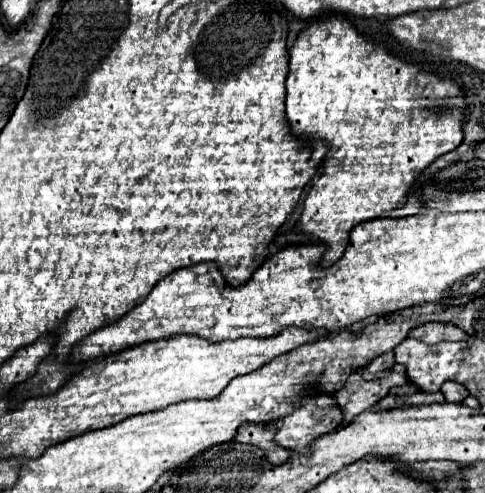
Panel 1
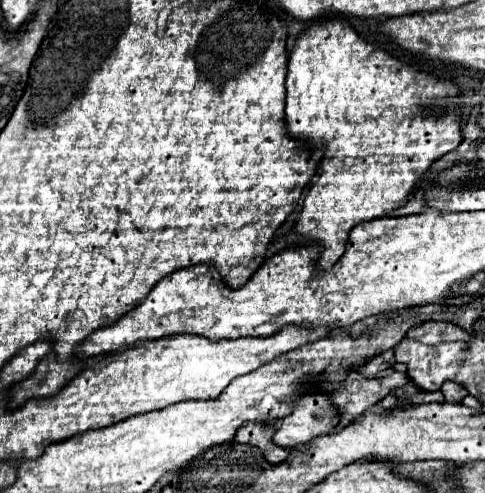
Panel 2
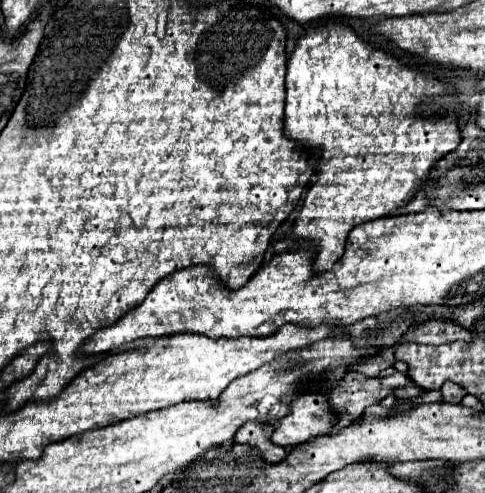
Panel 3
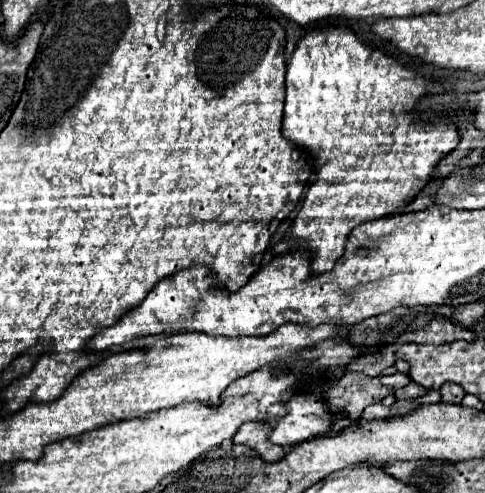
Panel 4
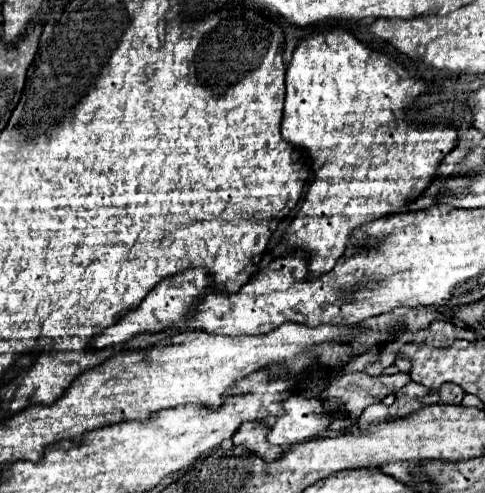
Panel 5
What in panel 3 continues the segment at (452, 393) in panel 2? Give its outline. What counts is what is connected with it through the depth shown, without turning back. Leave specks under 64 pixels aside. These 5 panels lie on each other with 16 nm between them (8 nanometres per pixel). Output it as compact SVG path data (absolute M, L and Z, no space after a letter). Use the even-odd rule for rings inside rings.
M446 382L440 389L443 401L448 403L461 403L462 398L468 394L460 384L454 384L454 382Z

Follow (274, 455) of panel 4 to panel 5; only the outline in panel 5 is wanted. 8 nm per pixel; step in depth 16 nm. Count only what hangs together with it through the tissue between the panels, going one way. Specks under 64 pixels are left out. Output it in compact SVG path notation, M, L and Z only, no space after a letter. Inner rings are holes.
M244 422L232 440L234 440L234 444L252 448L266 462L272 462L272 460L278 460L280 456L284 456L284 448L270 444L266 440L268 432L270 432L270 426L266 422Z

